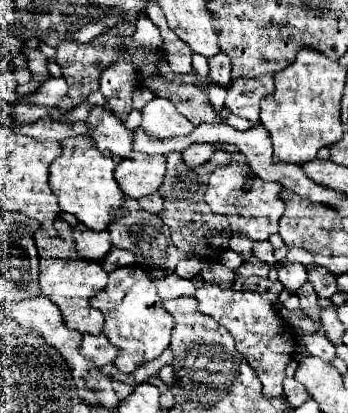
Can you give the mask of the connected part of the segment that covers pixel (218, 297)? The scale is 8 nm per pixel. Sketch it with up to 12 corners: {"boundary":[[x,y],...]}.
{"boundary":[[201,283],[263,395],[283,397],[295,339],[259,293]]}

